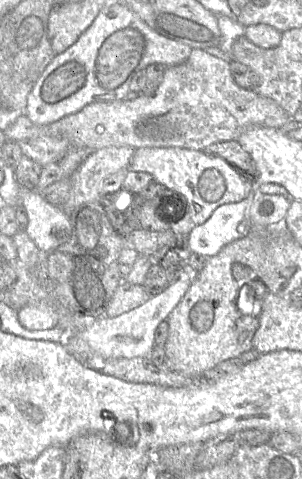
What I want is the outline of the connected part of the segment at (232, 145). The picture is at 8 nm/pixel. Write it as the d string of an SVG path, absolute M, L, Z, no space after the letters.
M237 140L217 142L202 151L208 155L225 159L242 176L250 181L255 181L257 176L256 164L252 156L243 149Z

